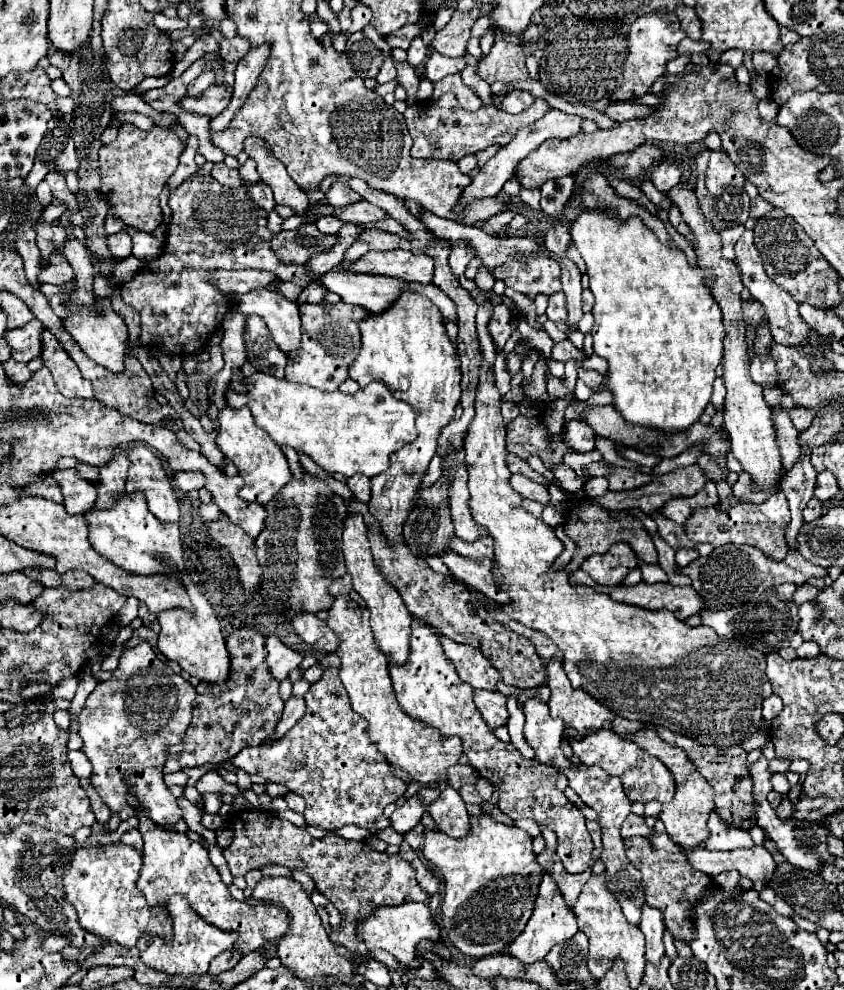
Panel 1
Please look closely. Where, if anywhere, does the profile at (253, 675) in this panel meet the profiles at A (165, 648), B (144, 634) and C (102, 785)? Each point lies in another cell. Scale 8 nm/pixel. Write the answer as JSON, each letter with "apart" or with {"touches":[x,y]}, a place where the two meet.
{"A":{"touches":[229,671]},"B":"apart","C":{"touches":[191,715]}}

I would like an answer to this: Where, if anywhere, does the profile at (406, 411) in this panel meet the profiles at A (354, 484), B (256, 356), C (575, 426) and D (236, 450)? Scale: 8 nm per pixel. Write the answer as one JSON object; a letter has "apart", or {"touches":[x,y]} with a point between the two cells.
{"A":{"touches":[359,473]},"B":{"touches":[270,373]},"C":"apart","D":{"touches":[255,423]}}

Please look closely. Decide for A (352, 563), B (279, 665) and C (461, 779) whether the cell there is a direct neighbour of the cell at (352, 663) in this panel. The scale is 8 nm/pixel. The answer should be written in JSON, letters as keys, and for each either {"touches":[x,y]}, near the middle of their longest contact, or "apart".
{"A":{"touches":[373,635]},"B":"apart","C":{"touches":[447,771]}}

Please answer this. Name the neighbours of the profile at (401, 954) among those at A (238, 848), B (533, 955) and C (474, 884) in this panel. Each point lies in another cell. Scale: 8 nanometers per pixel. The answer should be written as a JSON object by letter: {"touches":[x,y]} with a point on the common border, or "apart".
{"A":{"touches":[381,907]},"B":"apart","C":{"touches":[440,928]}}

